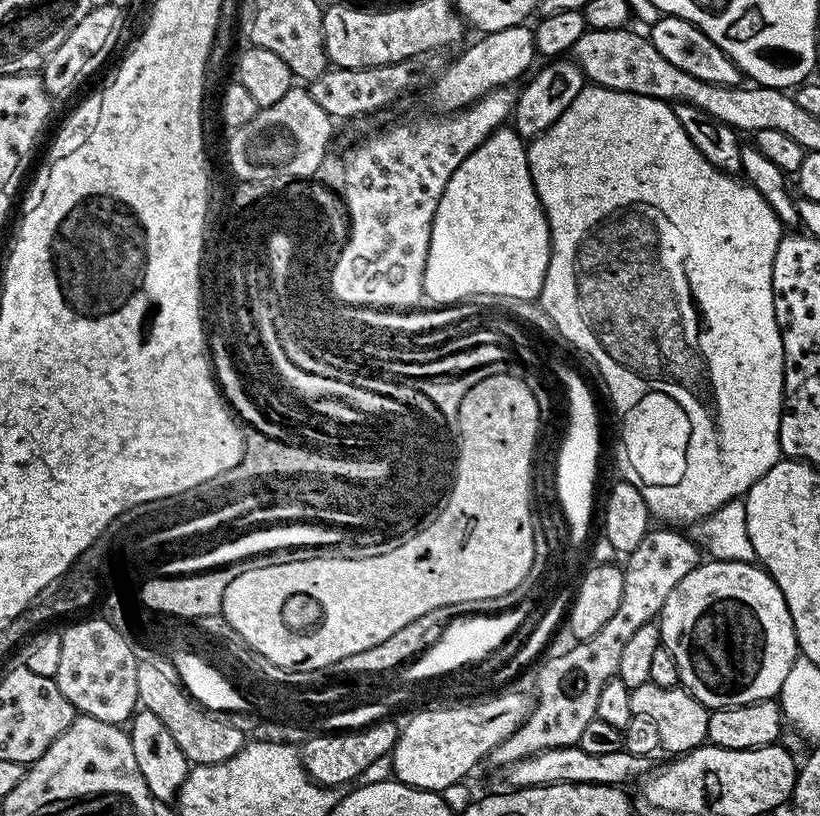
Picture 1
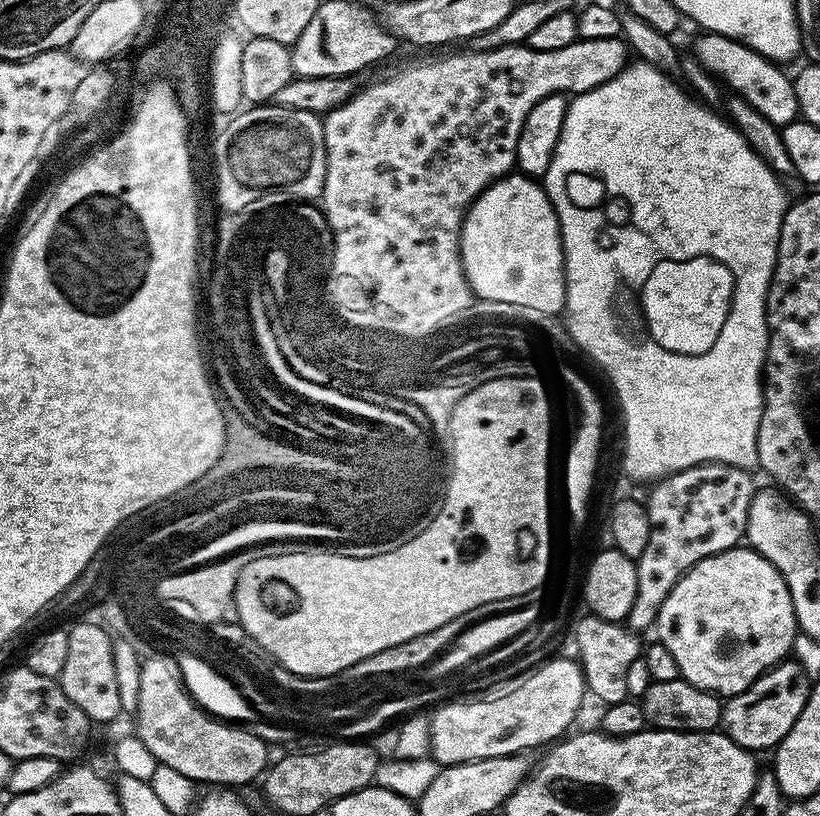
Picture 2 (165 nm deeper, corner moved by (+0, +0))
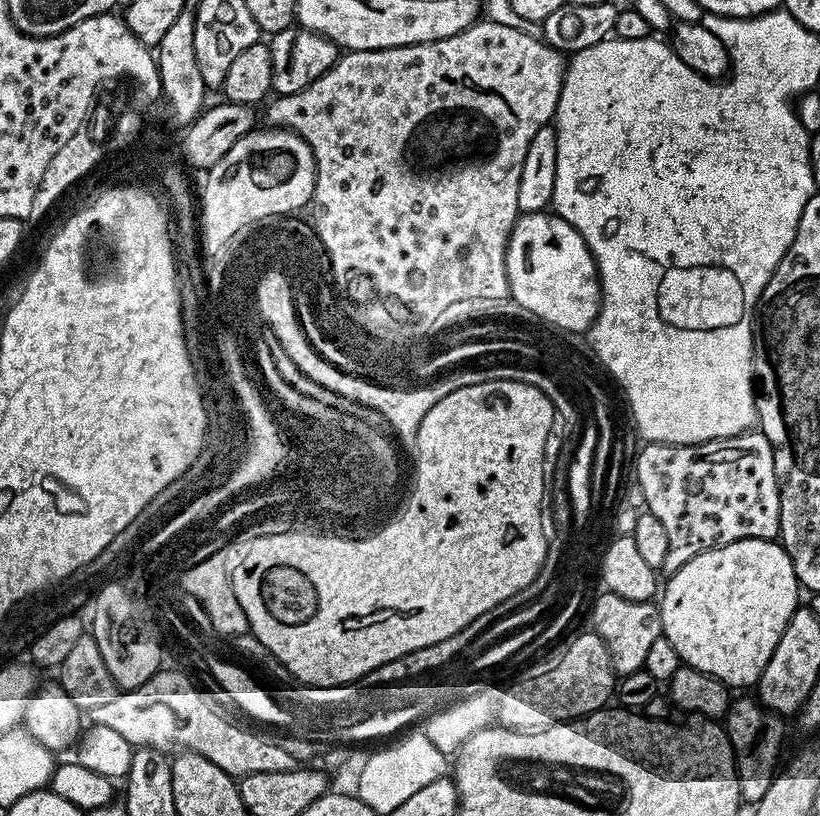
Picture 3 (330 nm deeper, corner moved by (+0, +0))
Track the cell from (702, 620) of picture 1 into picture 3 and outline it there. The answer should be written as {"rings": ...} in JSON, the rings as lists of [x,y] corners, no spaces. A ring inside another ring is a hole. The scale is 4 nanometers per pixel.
{"rings":[[[736,540],[721,548],[709,546],[690,557],[667,578],[668,585],[665,588],[663,585],[658,600],[662,635],[674,650],[678,650],[681,661],[687,667],[718,678],[733,689],[755,685],[766,662],[770,662],[770,654],[774,654],[774,646],[778,646],[778,638],[782,638],[782,630],[786,630],[786,622],[790,622],[796,612],[796,599],[802,595],[792,559],[784,545],[776,540]]]}

